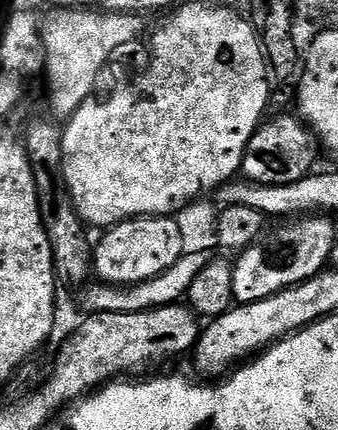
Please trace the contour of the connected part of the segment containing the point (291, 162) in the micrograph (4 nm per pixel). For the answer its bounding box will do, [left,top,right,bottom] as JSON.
[240,114,320,186]

